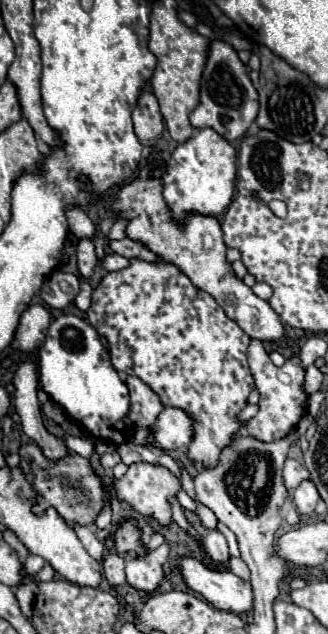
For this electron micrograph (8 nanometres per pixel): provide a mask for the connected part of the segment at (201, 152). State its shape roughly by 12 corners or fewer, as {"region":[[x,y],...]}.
{"region":[[200,128],[162,176],[172,214],[220,216],[236,148]]}

